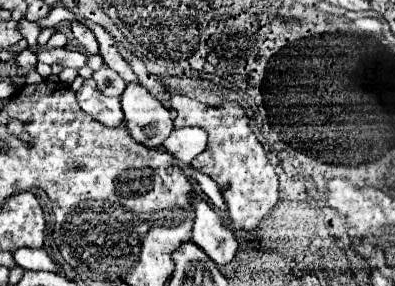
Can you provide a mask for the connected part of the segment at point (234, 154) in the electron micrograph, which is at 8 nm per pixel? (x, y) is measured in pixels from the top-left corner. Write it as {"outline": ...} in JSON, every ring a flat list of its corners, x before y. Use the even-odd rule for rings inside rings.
{"outline":[[179,94,171,96,171,108,177,112,175,128,199,126,199,128,207,130,207,148,197,158,193,158,191,166,195,170,207,174,209,178,213,178,219,184,219,190,221,190,221,194,227,202,229,214,231,214,233,228,235,230,257,228,257,224,265,218,265,214,269,214,269,210,277,204,279,190,277,190,275,170,269,164,263,146,251,132,245,110,233,102,227,102,225,106,219,106,219,108,211,108,193,98,179,96],[233,126,237,128,235,134,233,134]]}

